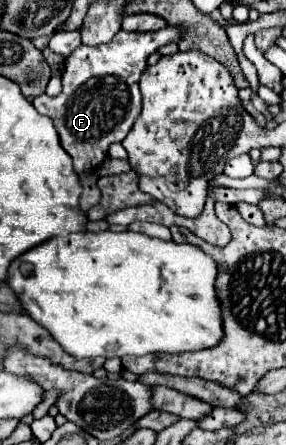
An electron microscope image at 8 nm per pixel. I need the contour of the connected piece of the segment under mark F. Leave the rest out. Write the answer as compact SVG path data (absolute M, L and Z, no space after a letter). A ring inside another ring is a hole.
M165 26L159 32L119 32L111 42L101 46L81 44L65 60L63 90L59 96L37 96L33 106L39 114L49 116L61 138L63 150L73 158L77 174L95 170L113 142L121 142L141 112L139 78L147 58L165 44L177 44L183 38L183 26Z

